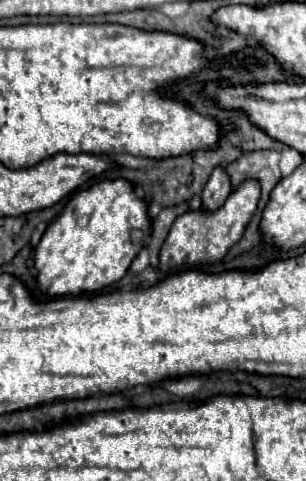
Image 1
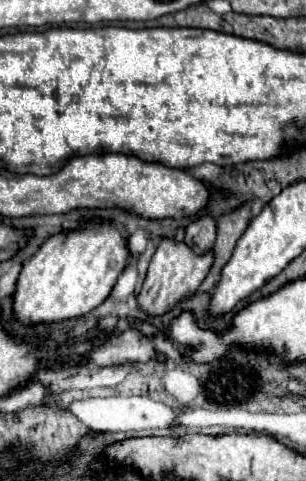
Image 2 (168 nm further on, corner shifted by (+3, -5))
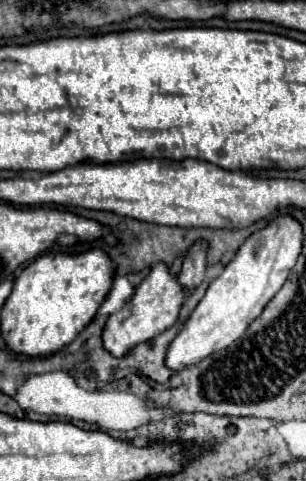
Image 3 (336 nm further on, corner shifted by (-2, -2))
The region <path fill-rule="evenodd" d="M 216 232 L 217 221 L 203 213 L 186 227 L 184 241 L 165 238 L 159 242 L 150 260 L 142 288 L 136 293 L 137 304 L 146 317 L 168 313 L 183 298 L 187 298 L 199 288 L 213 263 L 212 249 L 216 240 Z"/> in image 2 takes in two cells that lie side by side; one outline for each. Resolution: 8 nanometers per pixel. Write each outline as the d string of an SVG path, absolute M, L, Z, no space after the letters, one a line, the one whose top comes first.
M207 214L197 216L185 230L185 244L193 250L194 254L203 256L213 249L216 240L217 221Z
M162 239L150 260L140 292L136 293L139 308L146 317L161 316L173 310L183 298L193 294L207 276L213 263L212 251L198 256L185 241Z

